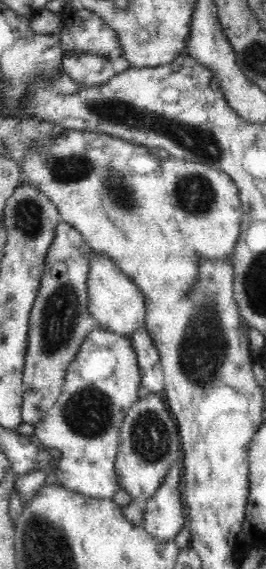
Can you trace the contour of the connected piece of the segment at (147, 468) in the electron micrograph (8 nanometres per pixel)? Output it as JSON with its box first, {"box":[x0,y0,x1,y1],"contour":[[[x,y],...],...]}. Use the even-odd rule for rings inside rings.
{"box":[114,393,182,502],"contour":[[[144,393],[130,408],[120,429],[119,450],[114,462],[120,489],[140,502],[156,494],[172,463],[182,457],[178,436],[177,421],[167,407],[164,395]]]}

